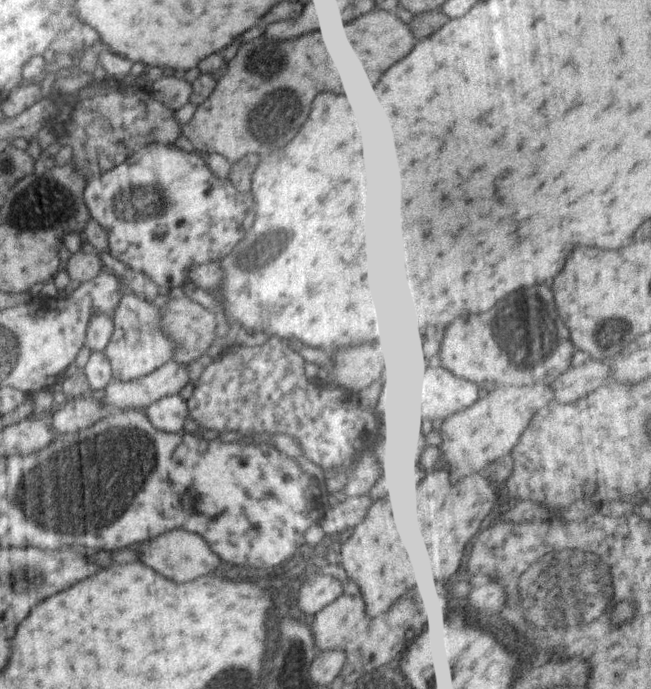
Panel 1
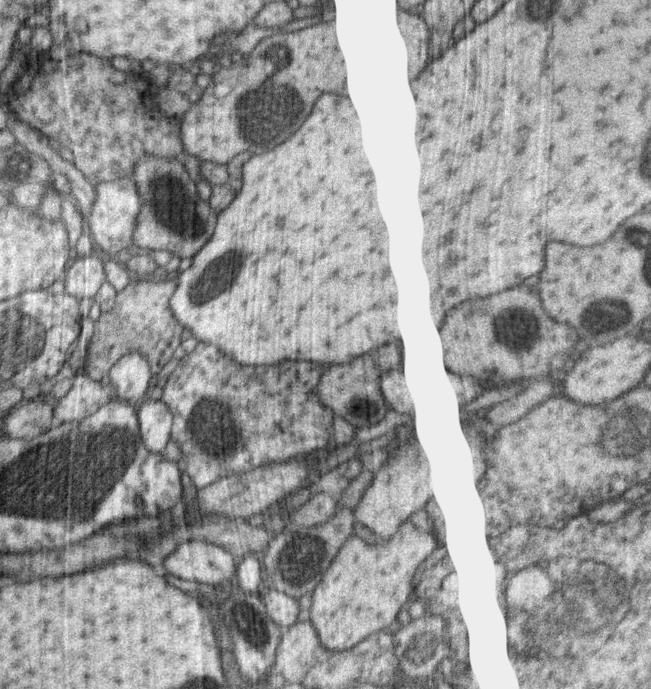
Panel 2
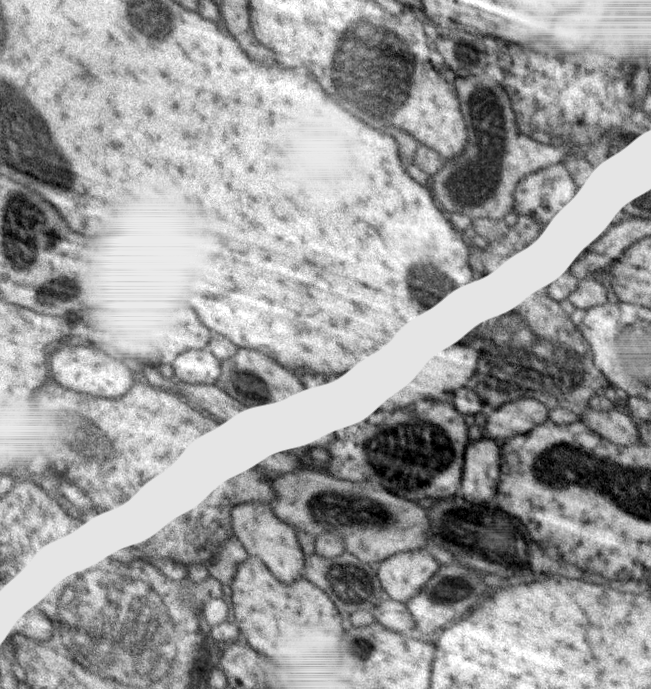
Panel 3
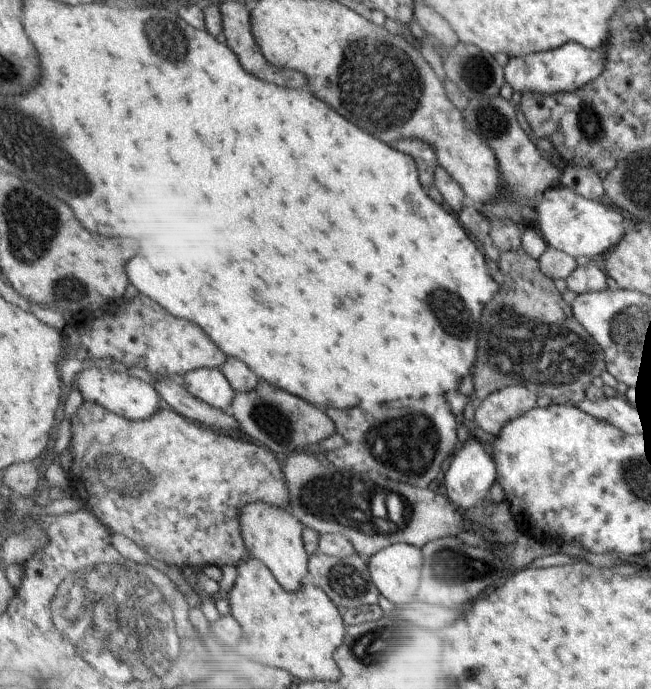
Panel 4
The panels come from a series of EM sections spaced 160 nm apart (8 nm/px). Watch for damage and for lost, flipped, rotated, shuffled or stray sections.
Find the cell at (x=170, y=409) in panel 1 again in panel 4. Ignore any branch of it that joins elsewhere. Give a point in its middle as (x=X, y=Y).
(x=471, y=473)

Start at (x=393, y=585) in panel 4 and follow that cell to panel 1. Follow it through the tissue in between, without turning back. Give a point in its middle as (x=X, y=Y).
(x=182, y=556)

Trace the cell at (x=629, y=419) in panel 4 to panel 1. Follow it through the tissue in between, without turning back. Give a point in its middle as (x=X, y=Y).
(x=169, y=380)

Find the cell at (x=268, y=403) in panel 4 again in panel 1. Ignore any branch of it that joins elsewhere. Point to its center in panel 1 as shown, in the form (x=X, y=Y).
(x=357, y=368)

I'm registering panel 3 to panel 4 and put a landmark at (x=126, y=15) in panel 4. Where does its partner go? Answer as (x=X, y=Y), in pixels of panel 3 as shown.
(x=118, y=3)

